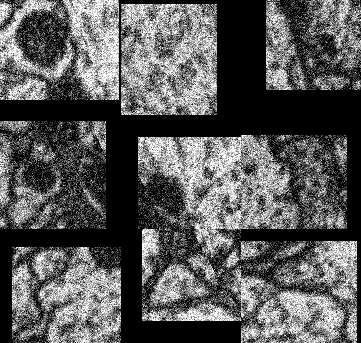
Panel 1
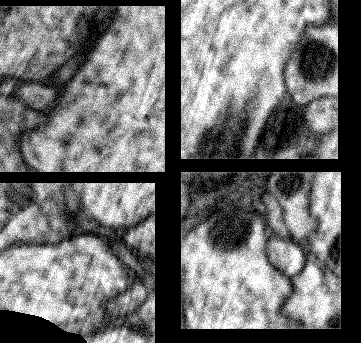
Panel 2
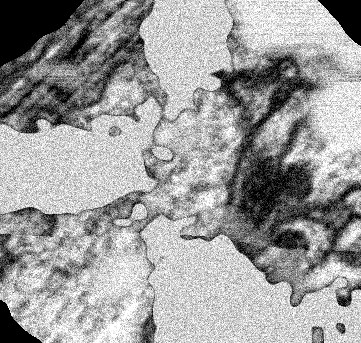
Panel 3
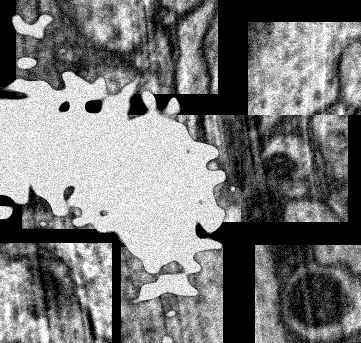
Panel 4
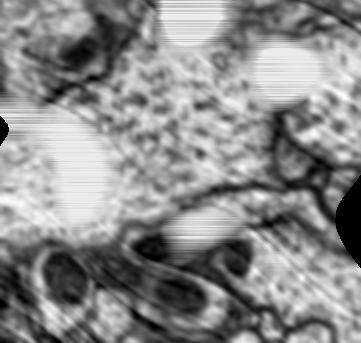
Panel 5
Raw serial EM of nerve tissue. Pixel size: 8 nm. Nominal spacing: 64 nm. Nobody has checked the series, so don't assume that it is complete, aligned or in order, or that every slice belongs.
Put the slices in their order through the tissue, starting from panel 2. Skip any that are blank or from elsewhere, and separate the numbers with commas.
2, 1, 3, 4, 5

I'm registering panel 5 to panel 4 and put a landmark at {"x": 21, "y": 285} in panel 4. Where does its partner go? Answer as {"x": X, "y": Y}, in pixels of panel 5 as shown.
{"x": 58, "y": 33}

